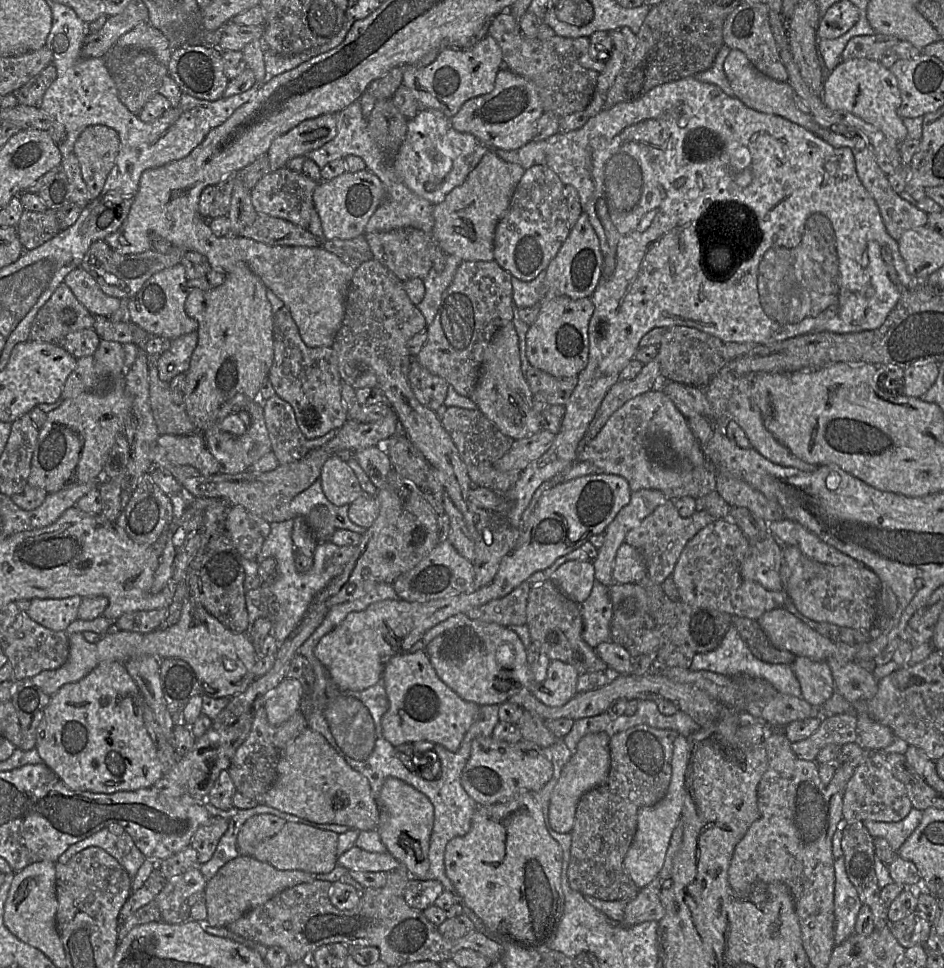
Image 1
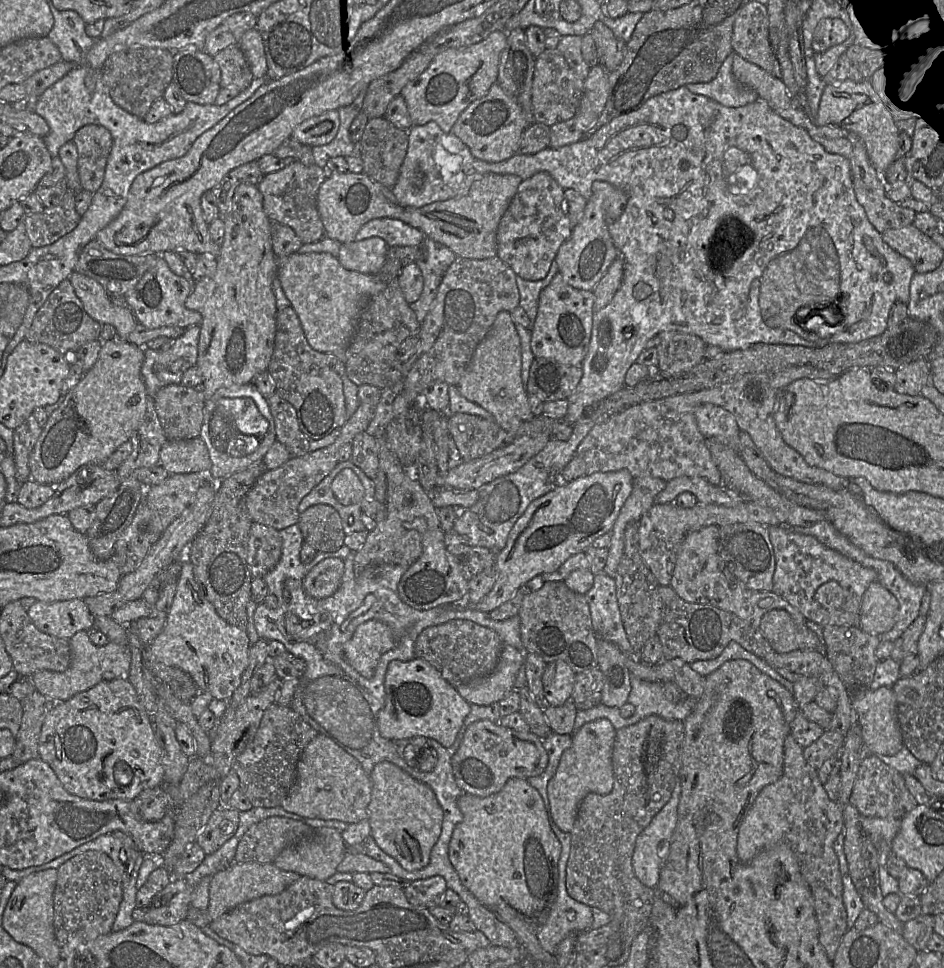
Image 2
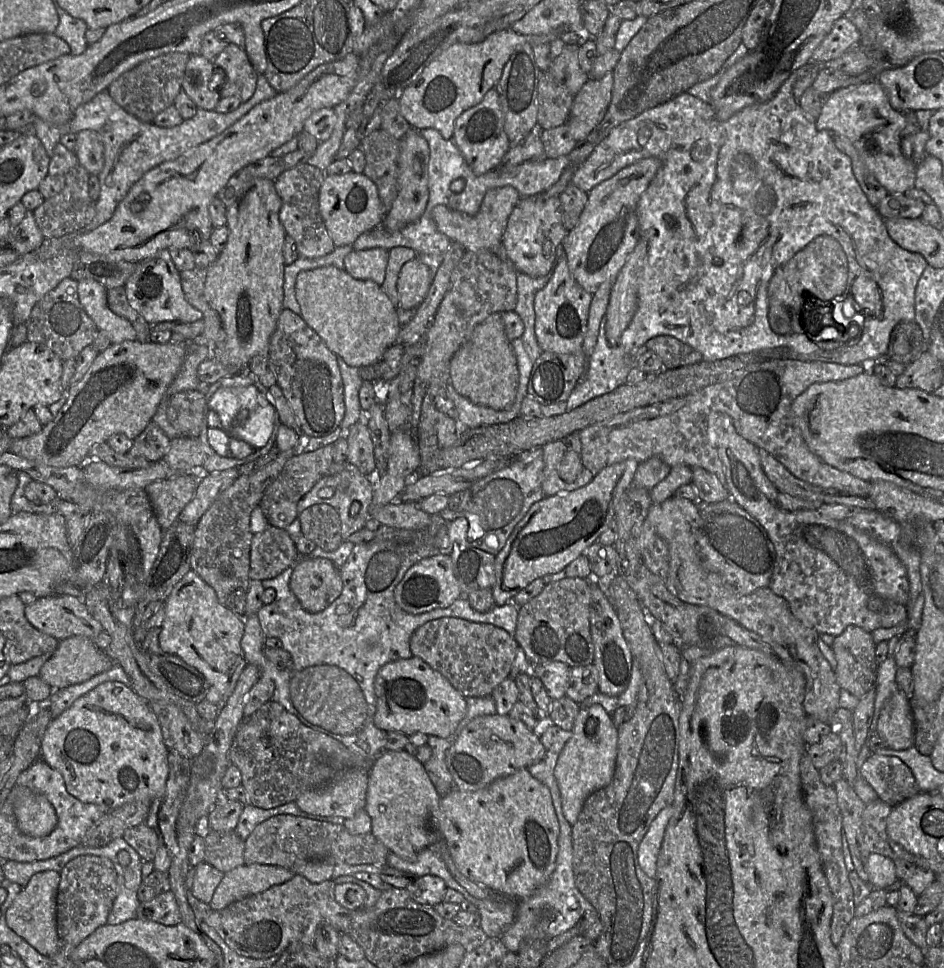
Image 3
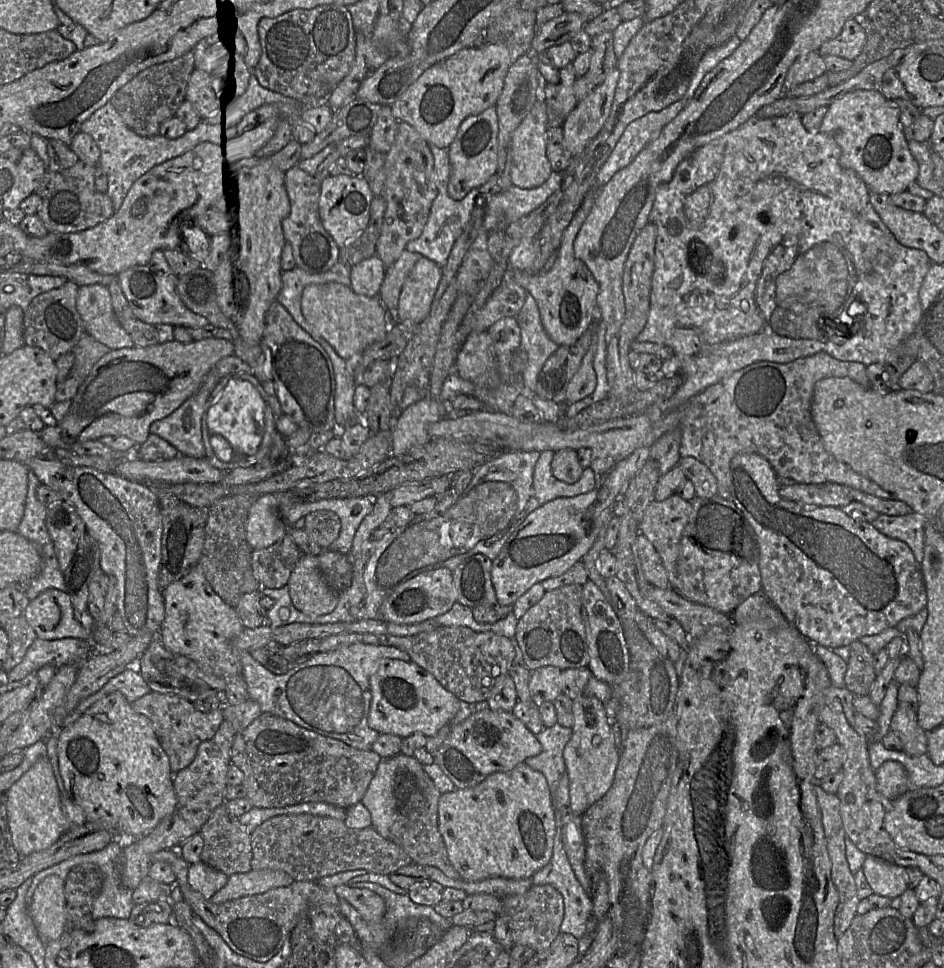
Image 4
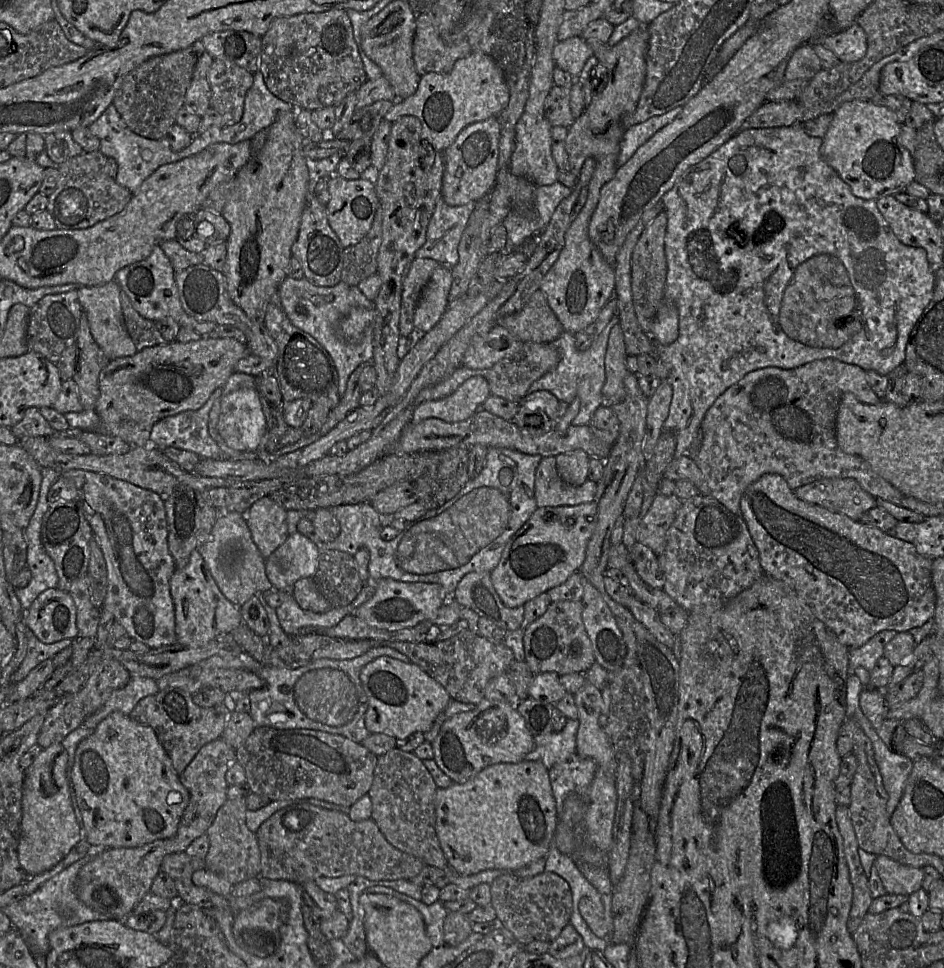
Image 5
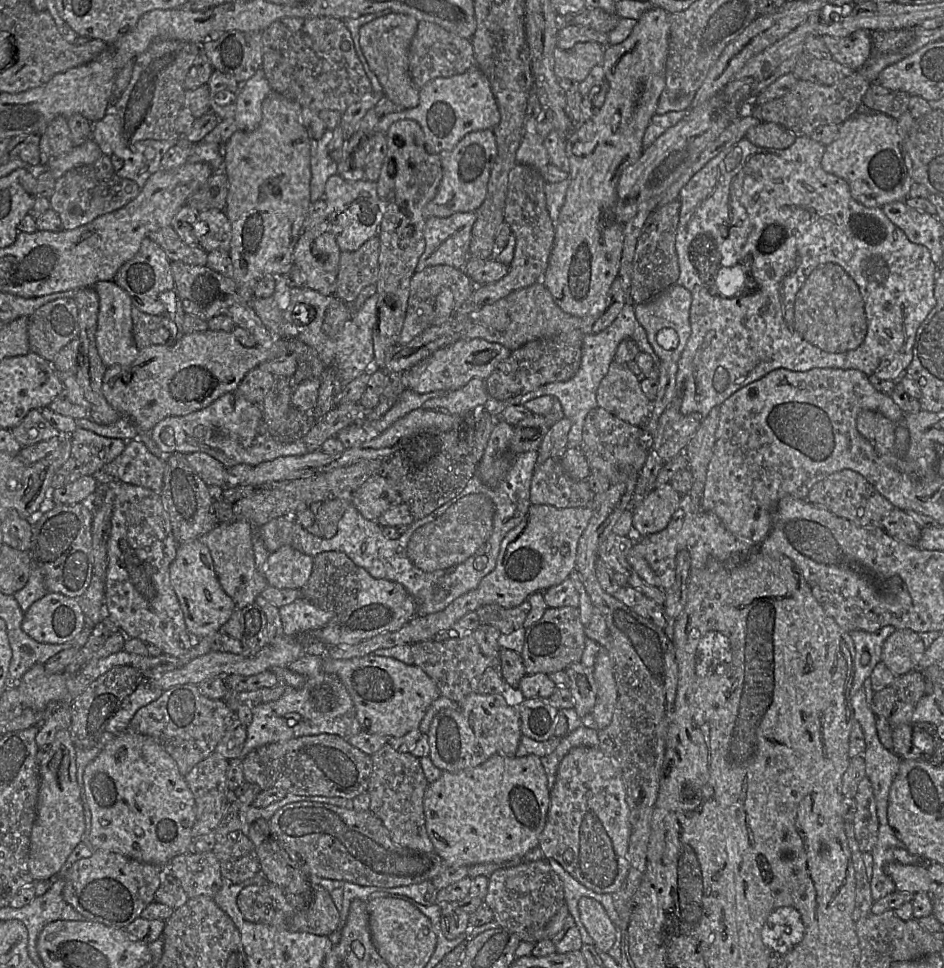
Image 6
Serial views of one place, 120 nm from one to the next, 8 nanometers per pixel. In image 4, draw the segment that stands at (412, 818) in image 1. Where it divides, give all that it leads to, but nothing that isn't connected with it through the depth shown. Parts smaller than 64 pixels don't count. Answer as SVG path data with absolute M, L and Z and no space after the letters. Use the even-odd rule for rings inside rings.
M399 753L382 758L361 800L371 814L371 826L385 839L391 840L392 826L398 817L400 802L396 789L403 774L424 778L427 773L413 755Z

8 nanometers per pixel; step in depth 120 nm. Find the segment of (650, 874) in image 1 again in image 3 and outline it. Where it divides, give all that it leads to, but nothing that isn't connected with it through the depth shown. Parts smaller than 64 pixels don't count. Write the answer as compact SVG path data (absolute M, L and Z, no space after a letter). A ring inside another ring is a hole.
M672 805L663 808L649 826L637 850L637 862L649 877L656 877L656 867L664 833L673 813Z

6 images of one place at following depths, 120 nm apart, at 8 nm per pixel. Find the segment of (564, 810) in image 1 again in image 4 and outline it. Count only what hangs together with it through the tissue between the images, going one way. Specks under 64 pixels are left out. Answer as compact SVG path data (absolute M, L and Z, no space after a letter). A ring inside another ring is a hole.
M578 696L572 700L572 734L563 749L565 772L569 779L570 809L576 815L583 812L602 798L612 785L619 759L615 747L609 718L604 704L595 697Z

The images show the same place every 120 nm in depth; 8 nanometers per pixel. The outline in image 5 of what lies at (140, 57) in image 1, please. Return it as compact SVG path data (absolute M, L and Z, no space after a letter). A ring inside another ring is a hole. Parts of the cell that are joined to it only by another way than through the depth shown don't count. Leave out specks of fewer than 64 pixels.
M188 47L169 54L152 57L133 69L124 78L113 97L112 104L130 131L151 140L159 140L166 136L168 129L176 123L178 111L184 106L186 92L193 79L195 65L196 54L191 47Z

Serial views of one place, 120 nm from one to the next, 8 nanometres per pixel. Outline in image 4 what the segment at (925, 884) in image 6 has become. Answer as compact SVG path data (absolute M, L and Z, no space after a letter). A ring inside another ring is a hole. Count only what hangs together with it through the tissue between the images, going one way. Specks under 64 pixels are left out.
M867 856L862 871L873 890L873 893L889 897L900 897L910 886L906 867L895 865L885 860Z

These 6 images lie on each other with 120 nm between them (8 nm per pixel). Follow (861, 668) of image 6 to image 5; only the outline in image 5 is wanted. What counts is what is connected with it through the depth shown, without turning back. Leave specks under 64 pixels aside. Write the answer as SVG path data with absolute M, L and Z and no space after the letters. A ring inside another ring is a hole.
M885 630L872 637L864 645L849 648L848 676L854 675L859 667L871 671L878 659L883 656L885 645L896 636L896 631Z

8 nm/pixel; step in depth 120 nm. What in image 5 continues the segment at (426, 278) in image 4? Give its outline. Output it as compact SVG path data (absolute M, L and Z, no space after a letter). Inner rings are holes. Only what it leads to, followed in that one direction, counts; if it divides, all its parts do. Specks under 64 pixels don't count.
M439 265L424 287L414 313L416 333L432 330L444 315L452 284L451 268Z

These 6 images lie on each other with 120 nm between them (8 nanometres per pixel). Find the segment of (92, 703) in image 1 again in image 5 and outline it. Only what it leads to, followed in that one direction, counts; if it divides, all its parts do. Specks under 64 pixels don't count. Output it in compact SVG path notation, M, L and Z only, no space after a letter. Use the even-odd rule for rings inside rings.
M119 711L109 714L97 725L89 737L79 743L70 771L70 782L82 814L85 826L85 839L92 847L96 848L136 848L156 840L171 838L176 834L180 820L189 802L189 793L180 782L179 775L175 772L172 761L159 742L154 730L148 725L135 722L130 716Z

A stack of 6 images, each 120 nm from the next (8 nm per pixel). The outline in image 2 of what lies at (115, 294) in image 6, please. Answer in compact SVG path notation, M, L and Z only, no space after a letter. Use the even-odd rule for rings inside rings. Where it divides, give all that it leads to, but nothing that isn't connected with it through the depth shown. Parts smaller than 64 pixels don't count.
M73 271L68 280L86 313L100 324L114 326L118 339L126 341L138 324L132 310L114 305L102 285L84 274Z

